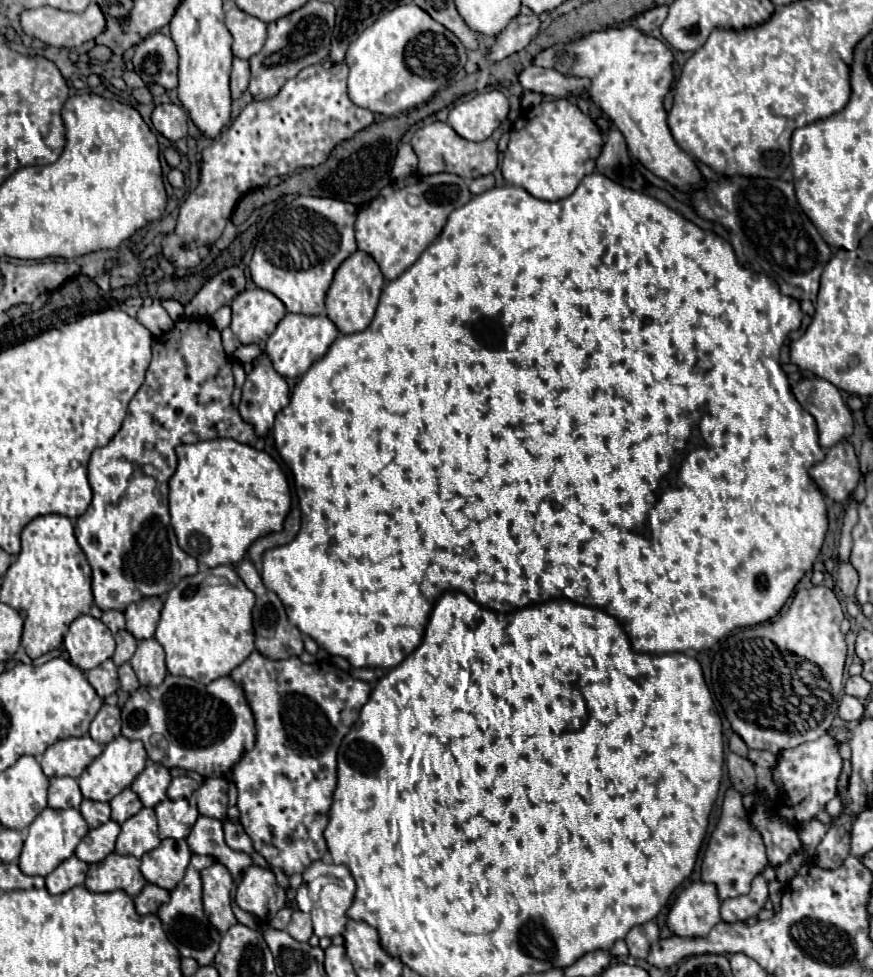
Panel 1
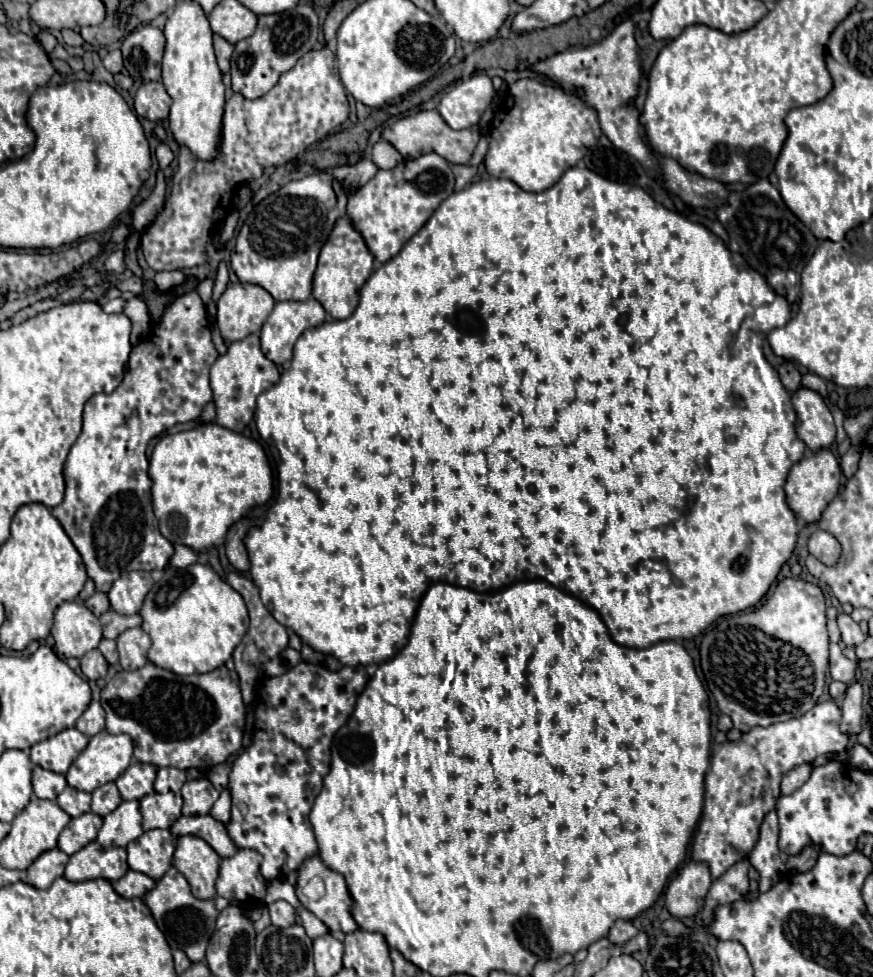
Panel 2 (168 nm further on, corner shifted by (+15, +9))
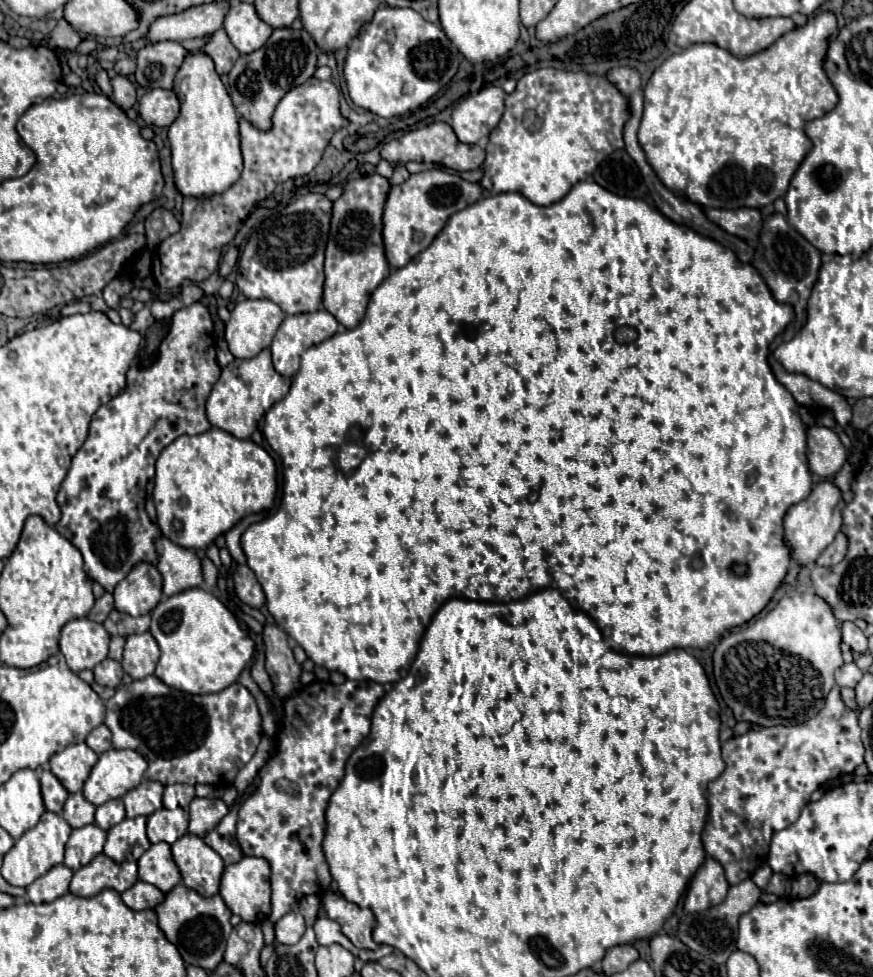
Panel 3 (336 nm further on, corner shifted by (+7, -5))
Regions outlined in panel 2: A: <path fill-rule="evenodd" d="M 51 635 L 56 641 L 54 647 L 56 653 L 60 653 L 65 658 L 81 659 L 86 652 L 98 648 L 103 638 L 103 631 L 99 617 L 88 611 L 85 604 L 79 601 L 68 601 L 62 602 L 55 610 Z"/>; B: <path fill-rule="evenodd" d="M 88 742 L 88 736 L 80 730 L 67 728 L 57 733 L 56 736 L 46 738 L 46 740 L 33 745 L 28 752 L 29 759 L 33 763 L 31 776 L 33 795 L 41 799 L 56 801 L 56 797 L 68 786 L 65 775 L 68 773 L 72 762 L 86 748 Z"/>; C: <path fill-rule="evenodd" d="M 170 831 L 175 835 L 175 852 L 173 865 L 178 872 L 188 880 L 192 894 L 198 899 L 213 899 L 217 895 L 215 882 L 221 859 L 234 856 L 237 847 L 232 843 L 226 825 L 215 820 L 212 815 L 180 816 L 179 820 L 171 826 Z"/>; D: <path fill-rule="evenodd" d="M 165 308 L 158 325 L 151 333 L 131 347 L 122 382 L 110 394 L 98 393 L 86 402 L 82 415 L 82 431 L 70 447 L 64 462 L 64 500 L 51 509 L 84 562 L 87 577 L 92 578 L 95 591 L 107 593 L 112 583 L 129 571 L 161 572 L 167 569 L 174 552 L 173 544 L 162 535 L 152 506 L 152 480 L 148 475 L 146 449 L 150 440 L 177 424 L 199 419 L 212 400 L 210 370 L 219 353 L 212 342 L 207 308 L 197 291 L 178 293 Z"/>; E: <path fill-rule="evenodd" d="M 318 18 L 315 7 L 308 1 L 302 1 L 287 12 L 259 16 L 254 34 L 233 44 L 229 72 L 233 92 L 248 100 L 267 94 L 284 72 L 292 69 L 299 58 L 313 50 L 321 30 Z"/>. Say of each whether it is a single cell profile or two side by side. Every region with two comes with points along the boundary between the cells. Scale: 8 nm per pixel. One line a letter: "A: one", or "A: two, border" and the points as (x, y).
A: one
B: two, border (33, 765), (37, 764), (64, 775)
C: two, border (175, 837), (186, 833), (197, 835), (221, 858)
D: one
E: one

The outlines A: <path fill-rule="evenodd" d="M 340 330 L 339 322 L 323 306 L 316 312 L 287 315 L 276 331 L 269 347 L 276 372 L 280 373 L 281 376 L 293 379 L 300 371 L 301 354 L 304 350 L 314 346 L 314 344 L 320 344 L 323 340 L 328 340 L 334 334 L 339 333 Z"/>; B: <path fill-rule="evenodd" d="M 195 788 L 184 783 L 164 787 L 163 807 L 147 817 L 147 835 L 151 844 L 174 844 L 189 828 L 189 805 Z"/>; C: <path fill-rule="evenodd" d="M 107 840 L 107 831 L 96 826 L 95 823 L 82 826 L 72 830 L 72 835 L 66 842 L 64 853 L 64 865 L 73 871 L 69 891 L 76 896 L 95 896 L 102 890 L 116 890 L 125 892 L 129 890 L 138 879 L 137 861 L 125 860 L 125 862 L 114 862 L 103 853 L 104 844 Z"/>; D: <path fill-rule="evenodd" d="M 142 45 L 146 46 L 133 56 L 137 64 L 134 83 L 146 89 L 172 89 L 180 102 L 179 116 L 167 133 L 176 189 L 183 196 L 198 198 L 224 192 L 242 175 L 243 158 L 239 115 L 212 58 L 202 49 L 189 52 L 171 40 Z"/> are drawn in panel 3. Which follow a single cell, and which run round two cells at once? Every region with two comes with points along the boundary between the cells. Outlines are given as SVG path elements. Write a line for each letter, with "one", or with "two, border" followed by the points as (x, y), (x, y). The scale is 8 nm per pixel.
A: one
B: two, border (163, 807), (174, 808), (179, 805), (187, 811)
C: two, border (102, 853), (98, 853), (88, 863), (73, 871)
D: two, border (188, 51), (173, 78), (172, 88)

